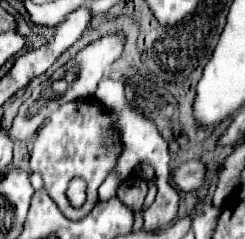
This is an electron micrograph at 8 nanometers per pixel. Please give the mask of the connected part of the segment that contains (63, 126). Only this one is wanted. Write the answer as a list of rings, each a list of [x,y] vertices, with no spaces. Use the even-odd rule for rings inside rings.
[[[95,96],[79,98],[75,102],[67,102],[59,106],[49,116],[47,124],[39,128],[37,140],[29,156],[29,168],[31,172],[39,172],[43,176],[45,190],[55,200],[59,210],[69,220],[81,220],[85,214],[93,210],[97,202],[97,188],[117,166],[117,158],[121,156],[121,152],[123,152],[123,142],[121,142],[121,130],[117,124],[115,110],[105,108]],[[109,138],[115,140],[111,146],[107,144]],[[75,176],[81,176],[87,182],[87,200],[81,208],[73,208],[65,196],[69,180]]]

